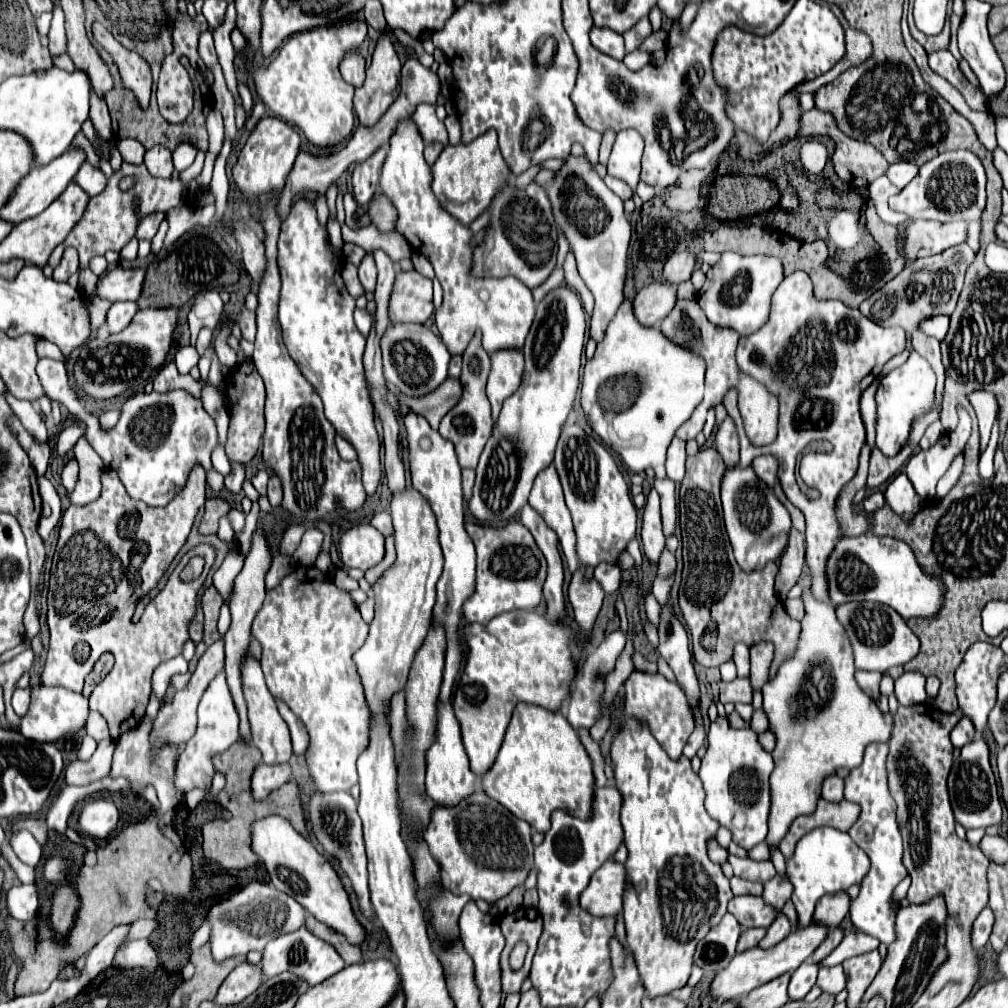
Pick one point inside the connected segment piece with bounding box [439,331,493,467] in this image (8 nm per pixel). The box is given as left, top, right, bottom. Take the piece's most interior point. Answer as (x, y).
(468, 425)

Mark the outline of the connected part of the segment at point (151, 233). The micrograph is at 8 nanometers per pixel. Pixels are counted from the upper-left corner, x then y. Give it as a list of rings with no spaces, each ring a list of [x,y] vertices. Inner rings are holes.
[[[151,213],[151,215],[143,217],[141,223],[139,223],[139,229],[137,229],[135,237],[137,237],[137,239],[147,239],[147,241],[151,241],[151,239],[155,237],[157,229],[159,229],[159,223],[161,223],[161,219],[159,219],[157,213]]]

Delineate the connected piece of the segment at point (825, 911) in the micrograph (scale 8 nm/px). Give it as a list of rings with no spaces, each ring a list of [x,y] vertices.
[[[839,893],[839,895],[825,895],[823,899],[819,899],[815,913],[813,913],[813,921],[811,923],[819,923],[827,929],[839,927],[839,923],[845,919],[847,911],[849,911],[849,897],[847,893]]]

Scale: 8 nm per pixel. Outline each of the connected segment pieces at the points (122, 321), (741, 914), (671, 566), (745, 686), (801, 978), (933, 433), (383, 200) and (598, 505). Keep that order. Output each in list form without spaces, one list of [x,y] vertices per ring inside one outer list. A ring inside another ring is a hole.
[[[127,301],[127,303],[113,303],[107,311],[107,329],[111,333],[119,333],[123,331],[123,327],[127,327],[127,323],[131,323],[133,315],[137,313],[137,307],[133,301]]]
[[[751,895],[733,897],[727,911],[745,929],[749,929],[749,927],[769,927],[771,919],[775,919],[775,913],[777,913],[773,907],[767,907],[761,897],[751,897]]]
[[[667,546],[663,550],[661,557],[658,562],[658,576],[668,576],[674,573],[676,570],[676,559],[674,554],[668,551]]]
[[[737,677],[731,683],[721,683],[719,701],[721,703],[751,703],[751,695],[753,695],[753,689],[749,679]]]
[[[801,963],[793,971],[791,983],[789,983],[789,999],[803,999],[811,991],[817,979],[817,969],[819,965],[815,963]]]
[[[939,421],[931,423],[931,425],[927,427],[927,431],[925,431],[925,435],[923,435],[921,441],[919,441],[919,449],[929,449],[931,445],[935,445],[935,443],[943,437],[943,433],[945,433],[945,429],[941,427]]]
[[[377,191],[373,195],[373,199],[369,201],[369,219],[371,225],[375,225],[381,233],[391,233],[397,231],[395,229],[395,221],[397,221],[397,209],[391,203],[391,199],[387,195],[383,195],[383,191]]]
[[[565,425],[553,465],[559,473],[565,491],[565,503],[573,517],[581,563],[591,567],[597,567],[603,561],[619,565],[621,553],[627,549],[637,531],[637,509],[615,459],[579,425]]]

